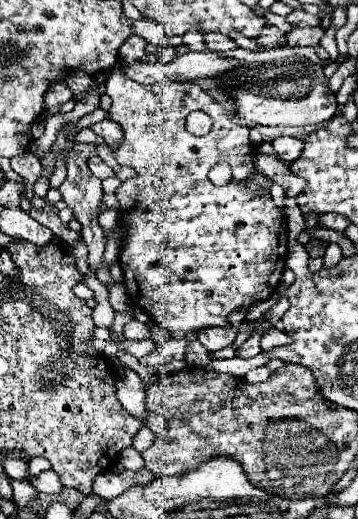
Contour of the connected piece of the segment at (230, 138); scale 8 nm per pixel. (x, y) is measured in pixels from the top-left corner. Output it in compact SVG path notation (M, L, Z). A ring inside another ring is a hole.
M122 65L120 67L114 67L106 79L106 93L110 95L112 99L112 109L110 109L110 119L120 123L122 131L124 131L124 141L120 143L120 147L114 151L114 157L120 165L126 165L126 167L132 167L136 171L136 175L132 179L126 179L122 181L122 185L116 189L116 197L118 197L118 203L120 203L120 223L124 227L124 243L120 247L120 267L122 267L122 273L124 273L124 287L126 287L126 293L130 297L130 301L140 307L146 315L154 317L154 321L158 325L162 325L164 329L168 329L170 333L176 333L176 331L184 331L184 333L190 333L190 331L200 331L204 327L208 327L208 323L228 323L228 315L232 311L240 311L240 309L248 309L260 301L266 301L268 297L272 297L276 291L276 287L280 285L280 279L282 279L282 273L286 269L286 243L288 243L288 227L286 227L286 213L284 209L276 207L272 197L270 197L270 187L272 183L254 169L254 157L256 157L256 147L250 143L248 139L248 127L246 125L238 125L228 113L226 109L222 107L222 103L218 103L216 99L212 99L206 91L203 91L196 85L196 83L180 83L180 81L174 81L174 83L154 83L154 85L140 85L140 83L134 83L130 79L126 79L124 71L122 71ZM193 111L204 111L212 117L214 125L210 129L208 135L202 135L202 137L194 137L192 133L186 131L184 127L184 121L186 121L187 115ZM218 163L228 163L232 167L232 179L222 185L222 187L216 187L210 179L208 179L208 173L214 165ZM252 181L256 183L258 189L250 191L250 189L242 189L246 187L246 183Z

